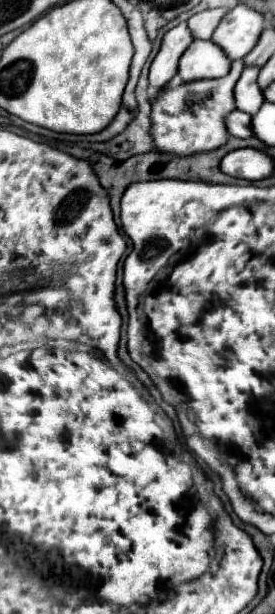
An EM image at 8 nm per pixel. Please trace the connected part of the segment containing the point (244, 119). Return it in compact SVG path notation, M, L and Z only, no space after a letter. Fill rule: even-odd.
M234 110L226 116L226 128L232 136L236 138L252 138L254 132L250 132L250 114L246 112L240 112L240 110Z

